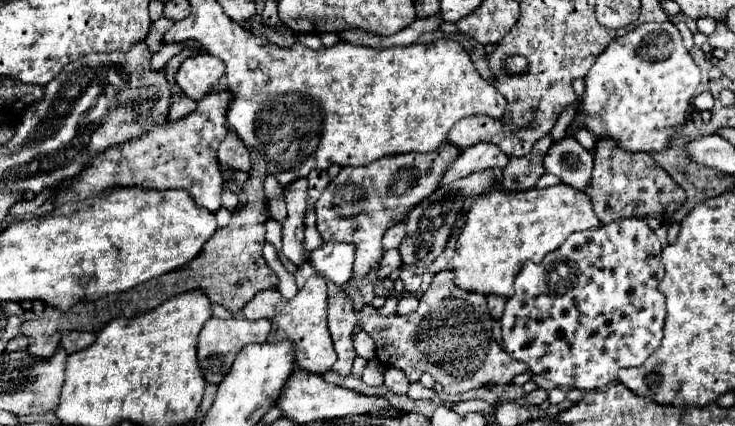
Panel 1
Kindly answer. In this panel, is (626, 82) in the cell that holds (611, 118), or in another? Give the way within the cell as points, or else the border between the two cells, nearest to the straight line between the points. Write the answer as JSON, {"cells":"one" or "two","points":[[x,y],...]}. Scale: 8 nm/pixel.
{"cells":"one","points":[[626,101]]}

